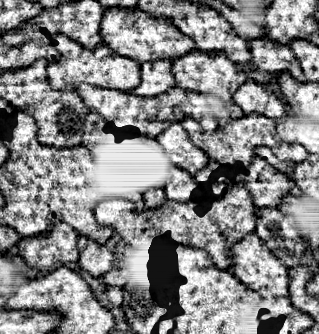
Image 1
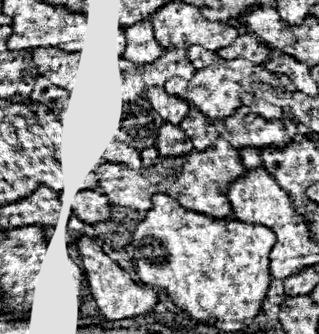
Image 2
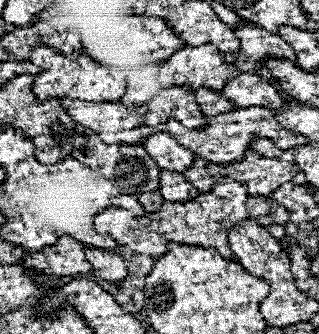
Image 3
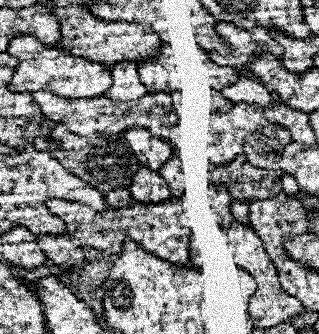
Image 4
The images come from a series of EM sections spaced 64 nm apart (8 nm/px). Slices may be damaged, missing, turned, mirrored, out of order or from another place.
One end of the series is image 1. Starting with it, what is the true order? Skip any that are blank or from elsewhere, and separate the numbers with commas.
1, 3, 4, 2

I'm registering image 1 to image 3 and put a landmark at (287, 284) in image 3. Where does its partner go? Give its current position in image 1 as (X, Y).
(280, 292)

